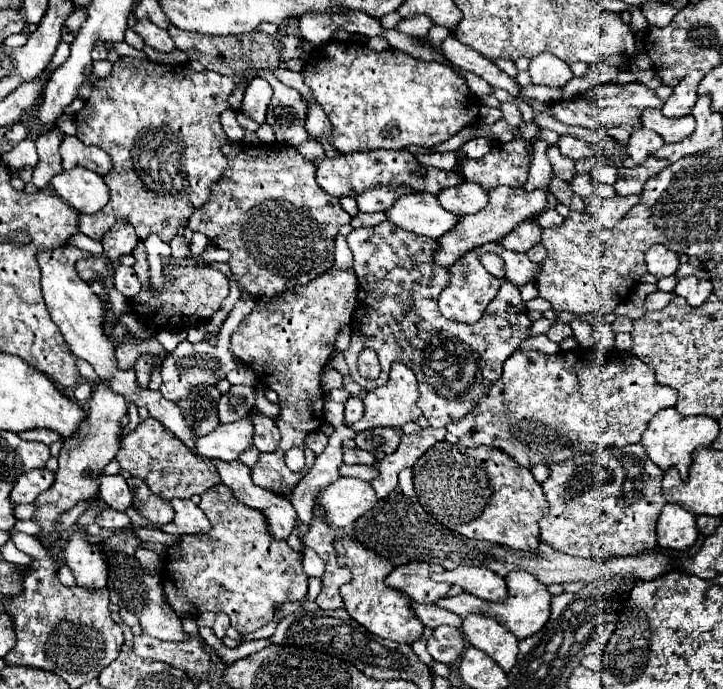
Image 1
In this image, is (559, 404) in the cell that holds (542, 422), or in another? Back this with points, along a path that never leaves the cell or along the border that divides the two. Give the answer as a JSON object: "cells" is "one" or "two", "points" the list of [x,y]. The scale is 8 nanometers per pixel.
{"cells":"one","points":[[547,407]]}

